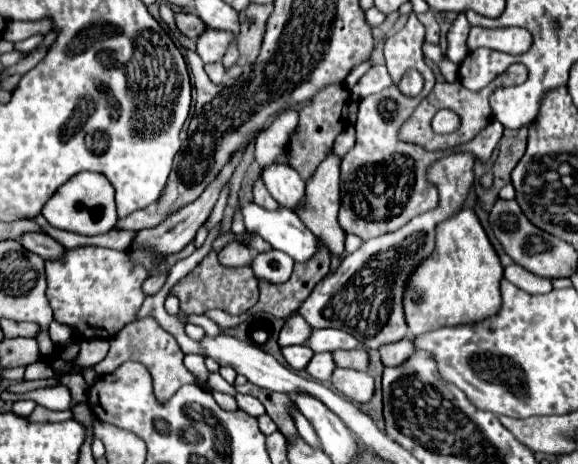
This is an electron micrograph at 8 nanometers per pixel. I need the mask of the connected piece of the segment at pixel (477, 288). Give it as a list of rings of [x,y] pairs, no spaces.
[[[464,208],[436,228],[436,248],[412,274],[404,292],[404,314],[412,336],[444,326],[474,324],[500,310],[502,264],[474,210]]]

